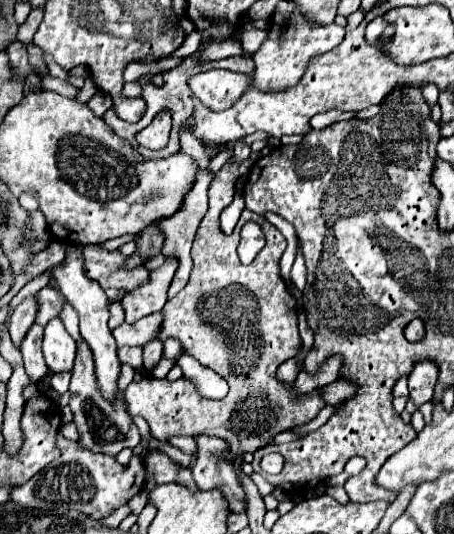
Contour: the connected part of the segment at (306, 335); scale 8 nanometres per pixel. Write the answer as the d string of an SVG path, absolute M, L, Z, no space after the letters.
M304 311L299 312L298 329L303 346L310 350L314 343L314 333L308 326L306 313Z

